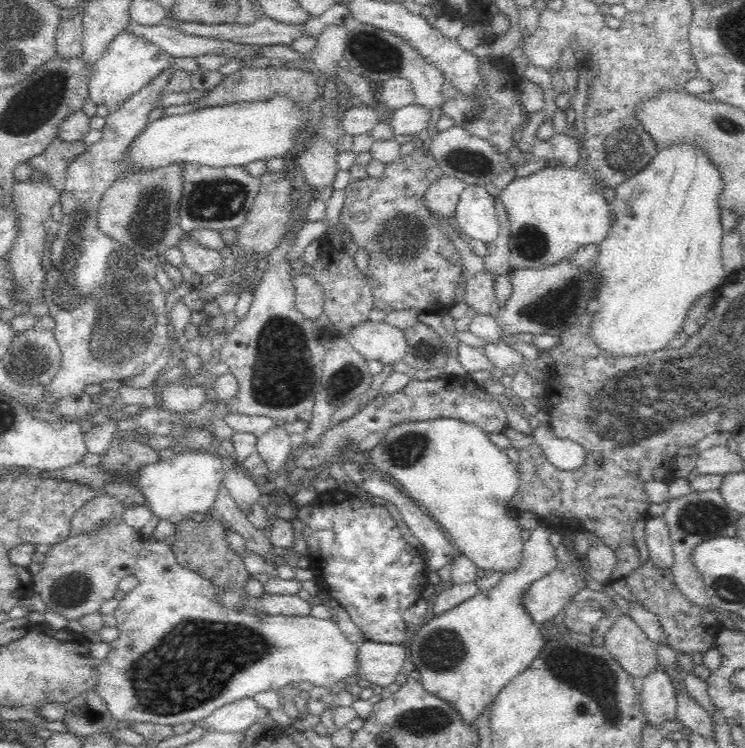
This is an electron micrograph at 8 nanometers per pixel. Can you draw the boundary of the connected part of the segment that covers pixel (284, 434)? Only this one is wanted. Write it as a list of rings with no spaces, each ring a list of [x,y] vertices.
[[[274,426],[257,440],[256,451],[258,452],[255,459],[263,461],[268,467],[263,473],[270,475],[280,472],[293,451],[290,433],[281,427]]]

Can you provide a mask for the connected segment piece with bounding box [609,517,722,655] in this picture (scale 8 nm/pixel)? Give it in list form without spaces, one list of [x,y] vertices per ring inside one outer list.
[[[640,518],[633,529],[633,539],[642,557],[642,564],[628,576],[611,581],[610,586],[630,603],[638,602],[648,611],[656,614],[661,627],[667,636],[667,644],[678,653],[692,655],[695,652],[703,654],[714,647],[717,634],[722,629],[721,621],[708,609],[700,608],[688,601],[678,591],[670,568],[658,568],[651,560],[647,559],[648,547],[645,543],[647,518]]]

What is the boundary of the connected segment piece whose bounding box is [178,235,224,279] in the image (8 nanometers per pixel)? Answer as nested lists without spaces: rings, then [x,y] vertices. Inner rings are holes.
[[[185,235],[180,239],[178,247],[184,255],[186,266],[195,272],[197,279],[221,271],[224,261],[220,252],[206,249],[196,240]]]

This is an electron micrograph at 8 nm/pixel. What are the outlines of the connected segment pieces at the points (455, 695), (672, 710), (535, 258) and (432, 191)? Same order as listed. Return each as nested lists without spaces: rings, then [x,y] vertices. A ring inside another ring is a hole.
[[[539,526],[531,530],[532,535],[523,545],[520,564],[504,575],[494,588],[479,591],[473,598],[456,605],[444,614],[430,616],[425,623],[409,638],[408,660],[419,672],[419,681],[426,692],[449,702],[458,712],[466,725],[473,725],[486,706],[492,704],[498,693],[515,677],[530,668],[534,659],[544,648],[544,638],[548,632],[534,622],[522,605],[526,590],[557,565],[555,546],[550,545],[550,528]]]
[[[661,666],[641,681],[641,711],[648,725],[660,727],[675,720],[677,713],[676,693],[668,673]]]
[[[582,166],[544,167],[526,177],[516,177],[499,194],[507,212],[509,231],[509,264],[513,269],[535,269],[552,266],[576,254],[587,244],[601,243],[612,224],[603,187]]]
[[[442,175],[431,184],[424,195],[424,204],[432,215],[449,218],[455,210],[467,184],[456,176]]]

